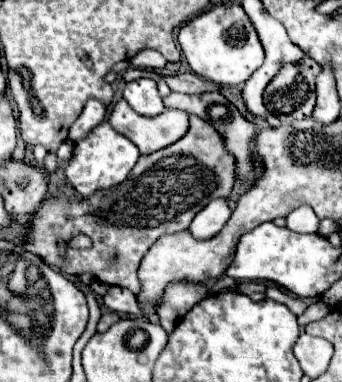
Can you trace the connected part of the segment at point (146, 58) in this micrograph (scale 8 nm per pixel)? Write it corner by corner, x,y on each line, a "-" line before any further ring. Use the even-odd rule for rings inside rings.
146,48
146,50
138,52
138,54
130,60
130,64
136,66
136,68
164,68
164,66
166,66
166,58
164,58
160,52

